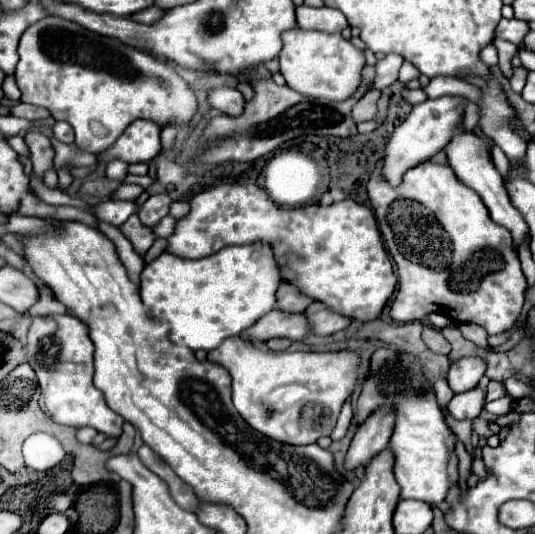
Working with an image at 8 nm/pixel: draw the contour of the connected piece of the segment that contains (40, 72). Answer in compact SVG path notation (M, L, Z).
M58 16L38 20L36 24L24 30L20 38L20 62L16 66L16 84L22 92L22 102L42 106L50 110L54 120L68 122L76 132L76 146L92 154L98 154L104 148L112 146L132 124L132 120L144 118L160 124L160 128L166 128L170 124L188 124L192 116L198 112L196 94L168 62L152 54L140 52L136 48L130 48L116 38L90 32L80 24Z

